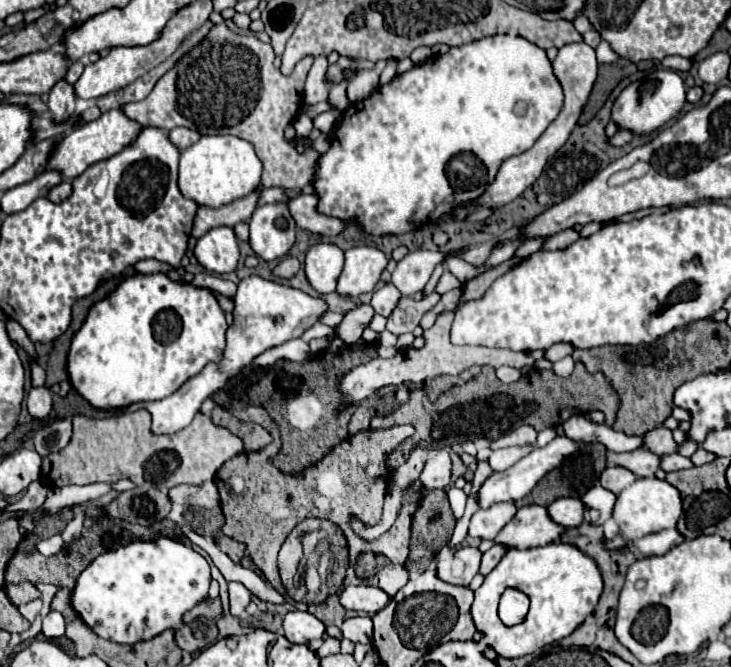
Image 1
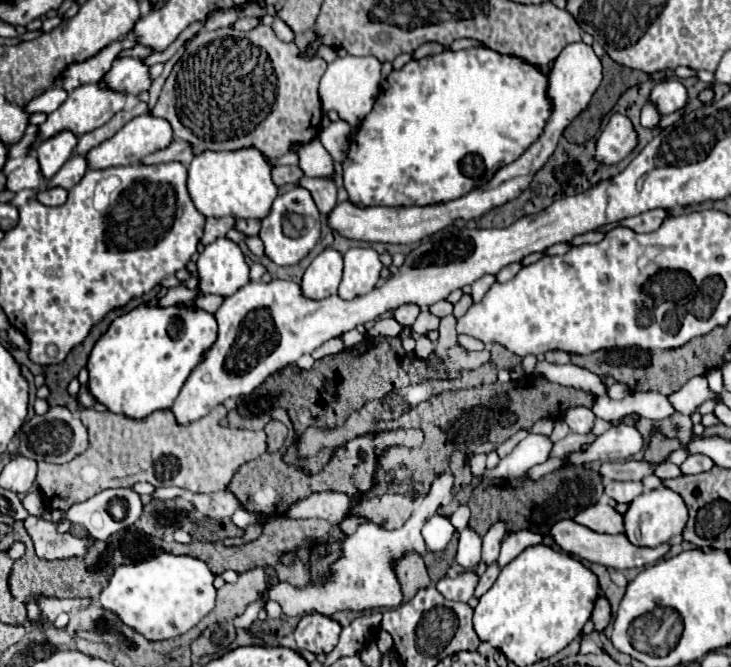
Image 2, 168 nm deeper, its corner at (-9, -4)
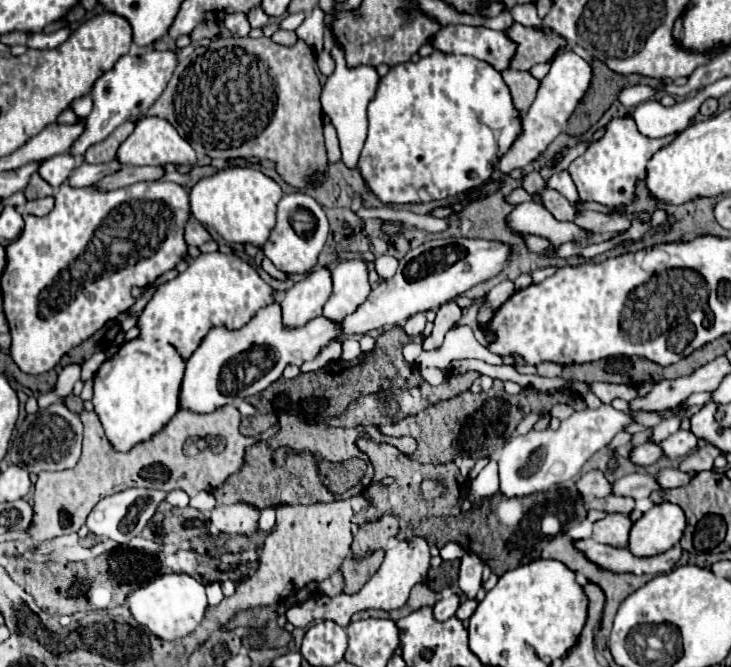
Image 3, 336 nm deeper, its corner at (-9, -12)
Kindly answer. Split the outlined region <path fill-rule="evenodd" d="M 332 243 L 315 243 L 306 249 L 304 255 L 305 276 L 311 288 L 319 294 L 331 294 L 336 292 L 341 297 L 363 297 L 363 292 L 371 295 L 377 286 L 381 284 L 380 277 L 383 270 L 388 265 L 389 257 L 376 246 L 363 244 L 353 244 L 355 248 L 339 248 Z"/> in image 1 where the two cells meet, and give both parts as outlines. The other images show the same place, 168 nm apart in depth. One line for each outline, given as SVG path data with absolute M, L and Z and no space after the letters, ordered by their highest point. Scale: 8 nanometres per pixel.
M315 243L304 255L305 276L311 288L319 294L336 292L338 277L344 265L345 248L332 243Z
M353 244L345 248L344 265L338 277L336 293L341 297L371 295L381 284L380 277L388 265L389 257L376 246Z

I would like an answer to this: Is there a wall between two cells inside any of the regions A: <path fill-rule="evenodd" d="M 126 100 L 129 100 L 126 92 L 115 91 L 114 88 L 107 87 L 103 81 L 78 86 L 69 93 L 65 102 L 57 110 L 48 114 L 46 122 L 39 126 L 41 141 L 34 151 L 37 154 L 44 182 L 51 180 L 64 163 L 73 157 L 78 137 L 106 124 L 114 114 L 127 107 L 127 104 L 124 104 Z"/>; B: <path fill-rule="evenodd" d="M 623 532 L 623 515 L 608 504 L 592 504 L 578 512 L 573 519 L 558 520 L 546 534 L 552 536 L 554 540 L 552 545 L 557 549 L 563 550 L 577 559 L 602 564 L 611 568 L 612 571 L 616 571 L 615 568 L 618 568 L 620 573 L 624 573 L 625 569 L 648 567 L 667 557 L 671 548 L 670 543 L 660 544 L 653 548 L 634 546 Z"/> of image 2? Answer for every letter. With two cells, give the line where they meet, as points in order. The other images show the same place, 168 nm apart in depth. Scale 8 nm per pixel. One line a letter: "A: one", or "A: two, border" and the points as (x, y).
A: two, border (77, 137), (69, 129), (62, 129), (41, 141)
B: two, border (572, 519), (594, 531), (622, 533)

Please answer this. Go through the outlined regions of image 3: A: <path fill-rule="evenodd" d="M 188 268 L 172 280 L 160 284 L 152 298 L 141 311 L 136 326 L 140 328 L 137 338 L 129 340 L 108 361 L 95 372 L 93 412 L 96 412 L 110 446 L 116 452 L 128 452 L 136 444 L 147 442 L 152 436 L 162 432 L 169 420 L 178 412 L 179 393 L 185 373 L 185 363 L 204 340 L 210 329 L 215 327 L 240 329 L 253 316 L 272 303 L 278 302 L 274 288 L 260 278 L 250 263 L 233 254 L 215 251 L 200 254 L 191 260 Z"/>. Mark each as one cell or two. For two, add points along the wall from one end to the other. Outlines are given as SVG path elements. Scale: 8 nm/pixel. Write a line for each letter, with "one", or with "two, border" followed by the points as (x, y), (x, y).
A: two, border (137, 337), (147, 340), (159, 339), (169, 343), (185, 362)

